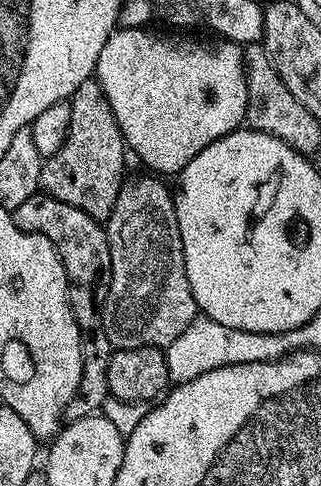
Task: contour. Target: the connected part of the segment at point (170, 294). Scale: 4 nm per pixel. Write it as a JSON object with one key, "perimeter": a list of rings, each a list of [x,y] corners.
{"perimeter":[[[142,173],[139,179],[127,178],[116,197],[116,205],[110,218],[105,220],[106,236],[110,242],[110,288],[106,291],[106,304],[100,307],[100,329],[108,337],[111,348],[161,347],[165,348],[188,325],[199,318],[200,312],[192,297],[192,285],[188,285],[188,273],[184,265],[184,249],[180,241],[180,225],[176,221],[176,209],[171,188],[166,188],[161,178]]]}

